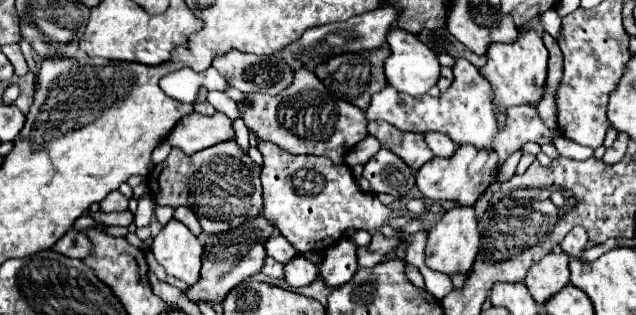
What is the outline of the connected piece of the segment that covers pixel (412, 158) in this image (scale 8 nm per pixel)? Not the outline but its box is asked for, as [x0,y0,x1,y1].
[368,121,434,171]

